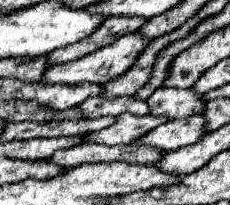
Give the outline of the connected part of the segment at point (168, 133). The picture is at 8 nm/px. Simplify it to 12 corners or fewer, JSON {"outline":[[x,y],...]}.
{"outline":[[202,118],[166,122],[138,142],[178,150],[204,136]]}

